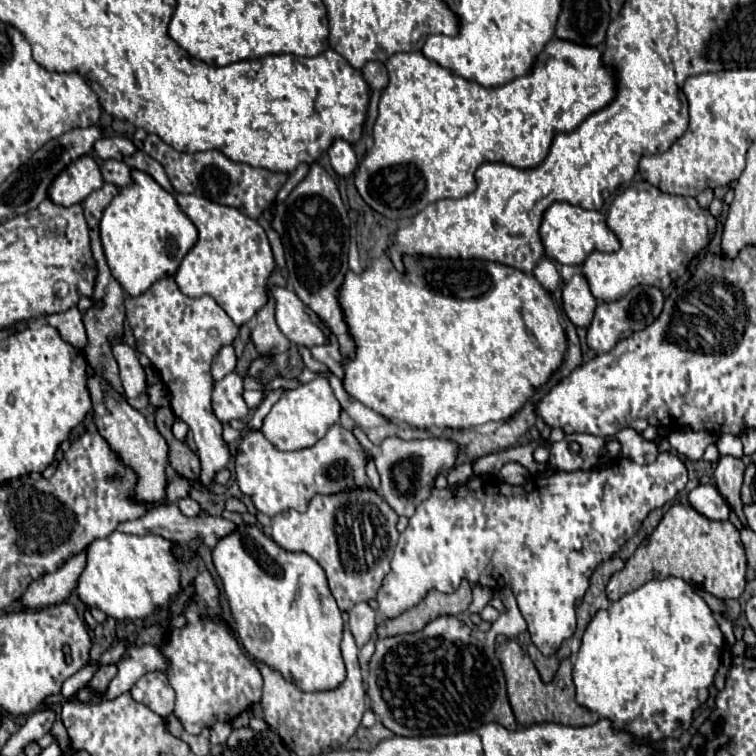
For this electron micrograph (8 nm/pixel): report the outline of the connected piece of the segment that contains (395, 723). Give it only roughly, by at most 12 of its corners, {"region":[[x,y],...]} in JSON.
{"region":[[494,631],[378,639],[368,697],[402,737],[518,727]]}

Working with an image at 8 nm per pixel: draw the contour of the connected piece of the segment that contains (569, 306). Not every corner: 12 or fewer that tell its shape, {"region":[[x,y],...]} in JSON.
{"region":[[584,275],[564,285],[562,301],[576,327],[588,327],[598,303]]}

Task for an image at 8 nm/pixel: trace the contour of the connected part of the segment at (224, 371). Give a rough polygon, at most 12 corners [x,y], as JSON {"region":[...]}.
{"region":[[232,345],[222,347],[212,363],[218,381],[236,369]]}

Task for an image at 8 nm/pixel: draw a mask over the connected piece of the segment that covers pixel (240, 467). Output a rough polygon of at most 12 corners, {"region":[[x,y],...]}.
{"region":[[340,423],[278,451],[246,431],[236,481],[258,511],[368,487],[374,459]]}

